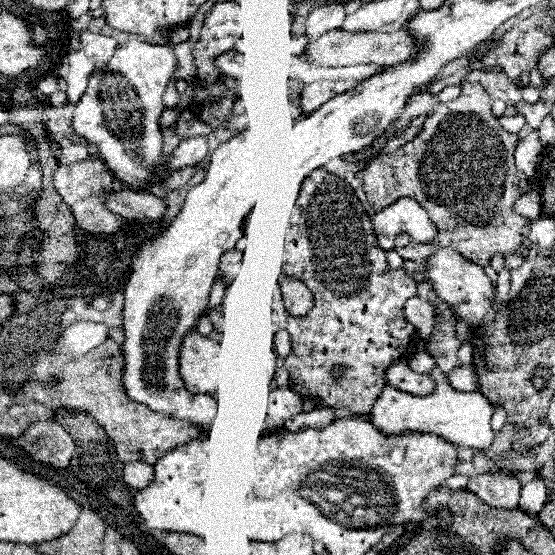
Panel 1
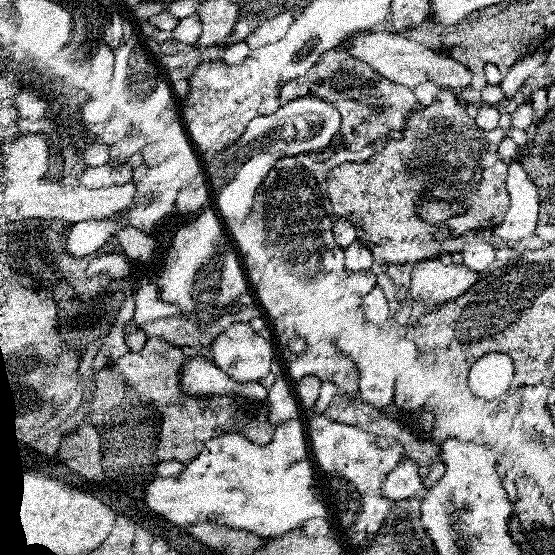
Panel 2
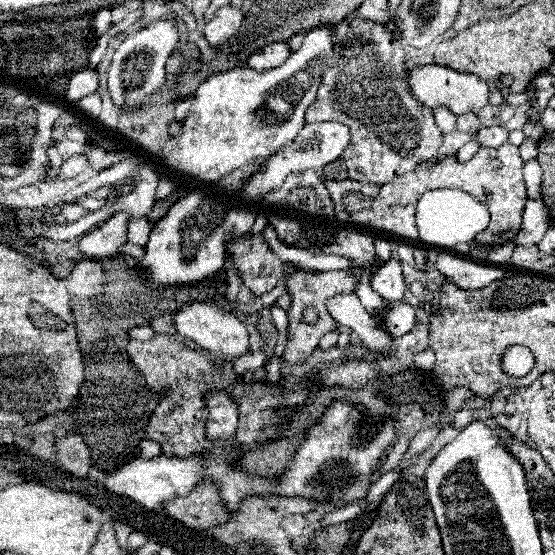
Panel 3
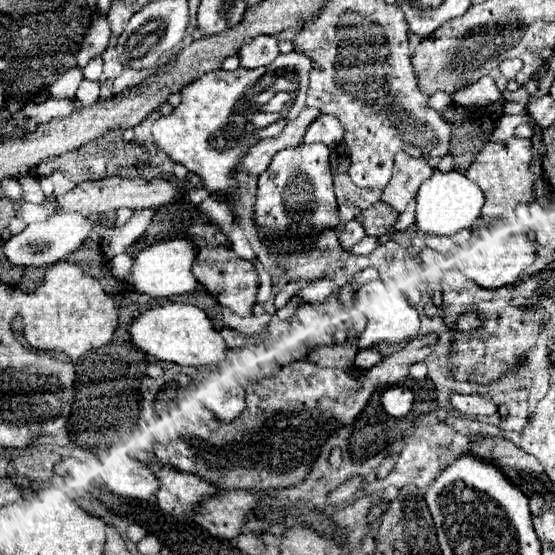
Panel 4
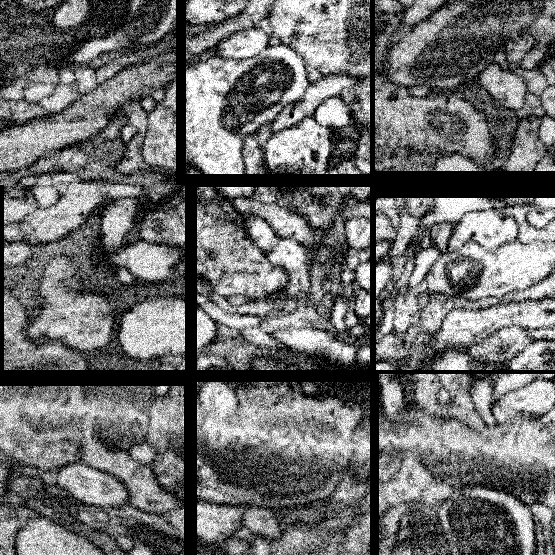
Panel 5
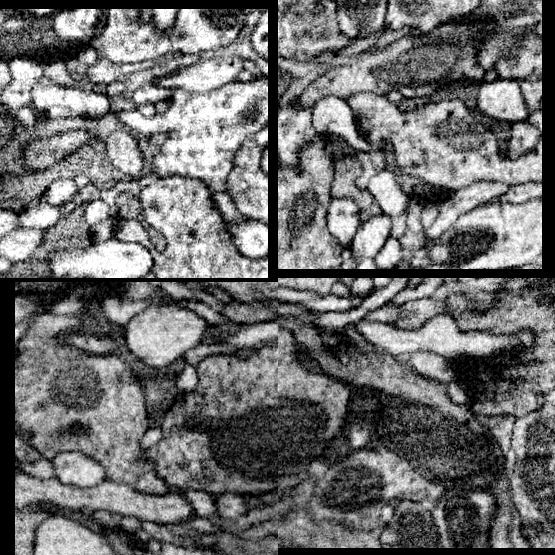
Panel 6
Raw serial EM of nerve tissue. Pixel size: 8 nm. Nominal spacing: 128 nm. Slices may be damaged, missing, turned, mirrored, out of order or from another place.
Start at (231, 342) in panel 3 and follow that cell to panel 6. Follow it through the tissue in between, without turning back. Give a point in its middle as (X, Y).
(159, 335)

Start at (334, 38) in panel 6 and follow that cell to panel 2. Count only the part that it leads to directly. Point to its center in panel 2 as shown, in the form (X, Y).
(372, 108)

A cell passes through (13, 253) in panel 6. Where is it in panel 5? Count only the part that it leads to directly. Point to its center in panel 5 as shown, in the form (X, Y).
(43, 226)

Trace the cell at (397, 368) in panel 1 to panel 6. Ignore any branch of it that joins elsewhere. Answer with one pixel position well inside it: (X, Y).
(256, 240)

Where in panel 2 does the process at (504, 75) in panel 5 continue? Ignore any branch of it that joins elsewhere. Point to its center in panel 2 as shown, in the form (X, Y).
(410, 63)

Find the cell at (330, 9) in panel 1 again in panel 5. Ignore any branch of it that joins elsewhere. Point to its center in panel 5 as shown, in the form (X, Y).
(242, 46)

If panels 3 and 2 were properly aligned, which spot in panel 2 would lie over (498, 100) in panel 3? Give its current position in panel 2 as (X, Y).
(491, 84)

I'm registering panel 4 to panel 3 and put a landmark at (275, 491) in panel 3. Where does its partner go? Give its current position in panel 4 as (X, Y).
(279, 496)

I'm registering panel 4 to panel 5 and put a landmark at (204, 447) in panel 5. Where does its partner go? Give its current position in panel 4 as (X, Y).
(193, 432)

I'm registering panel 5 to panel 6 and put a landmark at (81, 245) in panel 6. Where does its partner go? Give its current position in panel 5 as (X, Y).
(88, 235)

